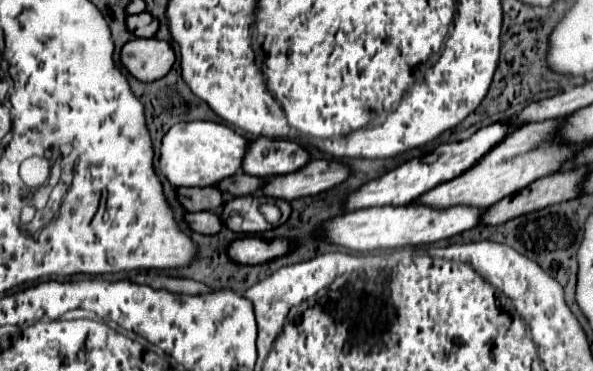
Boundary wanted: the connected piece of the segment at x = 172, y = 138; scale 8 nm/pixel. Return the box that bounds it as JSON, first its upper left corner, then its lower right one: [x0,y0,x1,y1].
[158,122,248,186]

